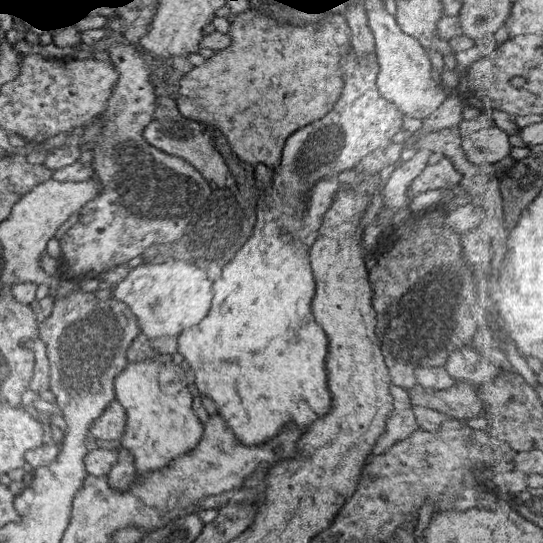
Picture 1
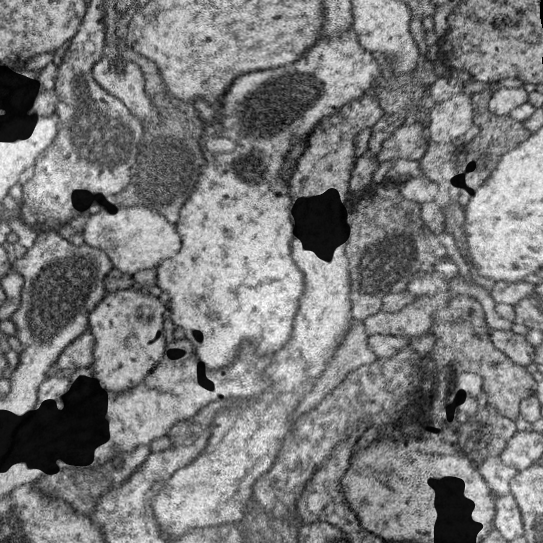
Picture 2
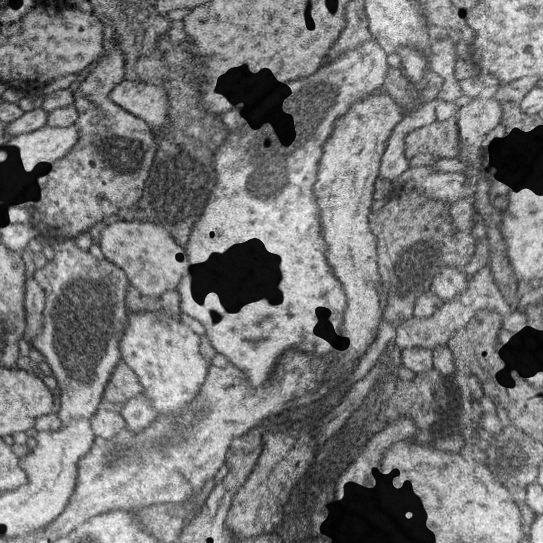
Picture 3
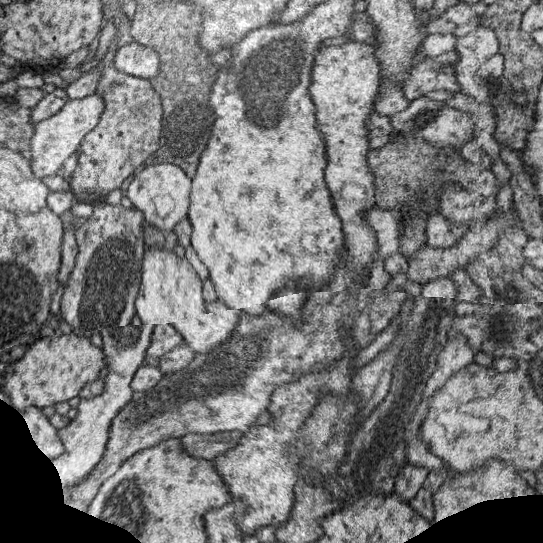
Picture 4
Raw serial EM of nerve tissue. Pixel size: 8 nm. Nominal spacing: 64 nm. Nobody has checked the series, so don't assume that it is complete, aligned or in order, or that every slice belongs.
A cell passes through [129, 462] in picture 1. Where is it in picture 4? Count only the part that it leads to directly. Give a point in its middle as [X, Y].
[172, 362]

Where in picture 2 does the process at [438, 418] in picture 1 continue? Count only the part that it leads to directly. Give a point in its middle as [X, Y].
[384, 346]

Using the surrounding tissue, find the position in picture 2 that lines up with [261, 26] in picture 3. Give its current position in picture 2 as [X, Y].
[218, 11]

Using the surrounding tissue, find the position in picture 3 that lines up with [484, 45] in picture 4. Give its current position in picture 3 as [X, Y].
[489, 116]

